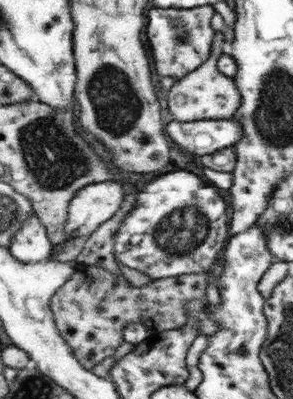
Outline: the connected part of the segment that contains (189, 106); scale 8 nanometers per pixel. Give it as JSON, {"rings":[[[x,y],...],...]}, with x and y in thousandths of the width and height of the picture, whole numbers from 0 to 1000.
{"rings":[[[730,80],[730,113],[717,148],[683,165],[655,188],[635,188],[601,213],[577,223],[570,241],[573,271],[587,296],[621,306],[683,303],[683,298],[795,298],[819,266],[829,263],[829,238],[799,208],[802,198],[765,188],[747,175],[747,148],[761,138],[761,85]]]}

